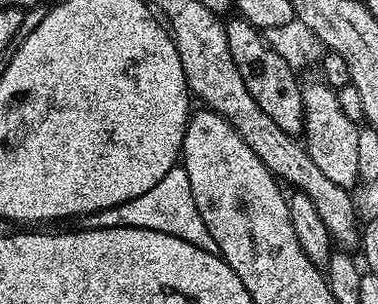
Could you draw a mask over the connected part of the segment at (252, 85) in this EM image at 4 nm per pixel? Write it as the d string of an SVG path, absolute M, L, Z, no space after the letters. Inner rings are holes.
M239 16L233 18L233 22L229 21L226 25L226 38L229 40L230 55L234 58L235 67L242 76L247 91L283 132L293 136L303 135L302 82L301 79L296 79L297 71L268 46L263 33L255 26L249 24L245 18Z

